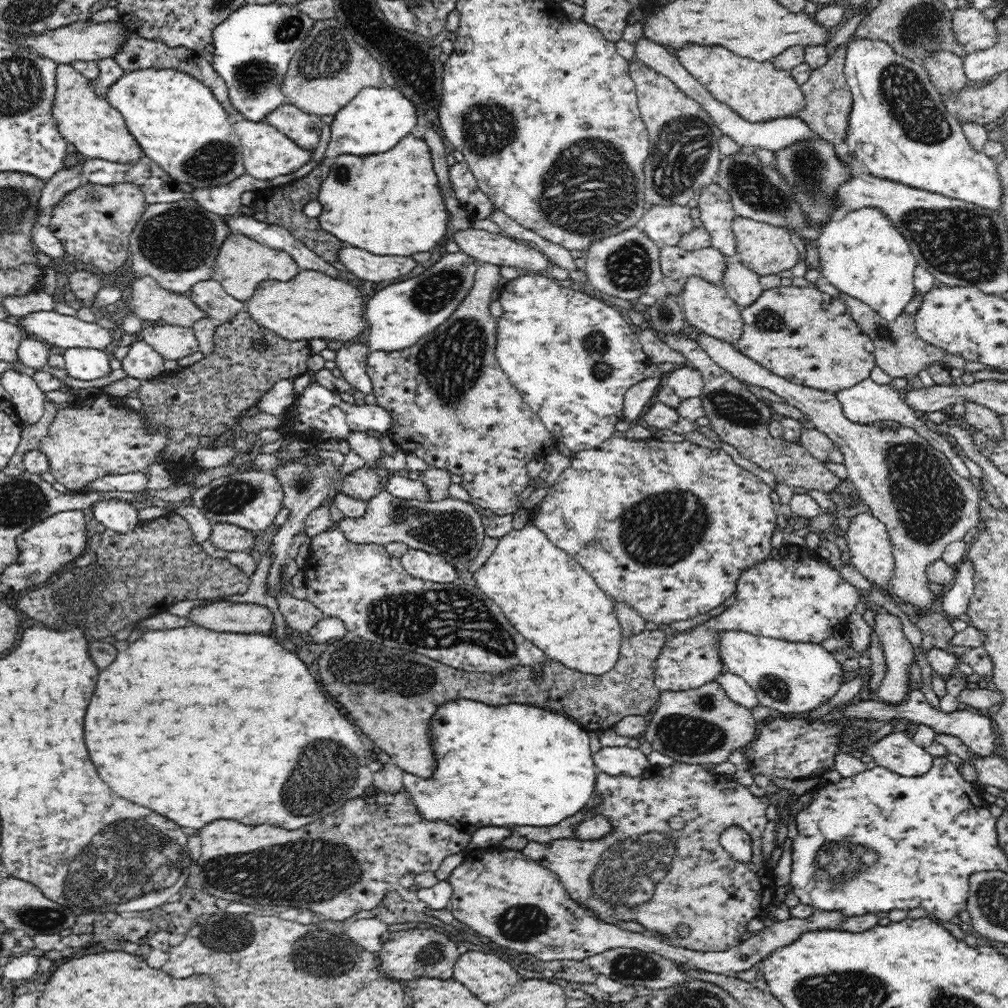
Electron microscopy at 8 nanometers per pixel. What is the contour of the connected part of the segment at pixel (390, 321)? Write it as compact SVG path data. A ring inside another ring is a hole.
M463 251L447 252L441 255L440 259L434 262L428 269L413 278L390 284L376 292L368 304L366 304L365 318L368 323L368 341L365 344L369 352L374 351L397 351L404 350L416 344L425 334L438 328L440 324L448 321L464 302L470 290L474 288L476 282L476 272L478 272L479 261Z

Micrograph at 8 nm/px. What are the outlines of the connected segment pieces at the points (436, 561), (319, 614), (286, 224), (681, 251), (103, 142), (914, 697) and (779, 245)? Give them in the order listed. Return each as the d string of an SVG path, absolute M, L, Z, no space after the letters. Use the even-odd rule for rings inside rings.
M408 549L399 558L404 570L419 580L432 583L452 583L458 578L458 573L438 555L424 551Z
M290 591L282 592L278 596L277 604L287 626L298 632L309 632L324 617L323 612L310 604L307 599L296 599Z
M325 163L314 168L304 178L290 184L276 185L266 190L255 191L255 201L252 204L252 208L255 212L253 217L256 220L285 228L296 240L299 240L304 246L307 246L325 261L335 261L337 260L335 252L346 244L342 243L336 236L326 232L320 226L318 217L309 218L302 211L305 204L312 202L312 200L318 200L319 188L326 179L326 176L328 176L329 170L329 163Z
M680 245L659 248L659 265L667 292L682 294L686 279L692 275L720 284L726 258L714 247L686 250Z
M72 65L56 66L52 120L60 136L63 136L68 144L75 146L75 150L86 159L104 159L120 164L134 162L144 154L127 129L124 117L107 99L97 94L90 84L91 81Z
M914 688L912 694L907 697L904 702L899 704L880 703L877 701L862 701L857 705L846 703L835 712L840 712L846 716L856 716L857 718L874 718L876 720L891 721L896 718L906 718L910 722L916 724L923 724L931 728L937 735L940 736L955 736L960 739L971 754L973 758L990 758L995 756L998 751L999 738L994 731L994 719L986 717L986 714L978 714L967 709L956 709L953 711L944 711L930 705L924 698L924 693L920 688Z
M738 214L735 216L731 227L735 234L736 249L738 249L737 259L760 276L778 274L778 272L790 270L798 264L801 247L794 235L786 228Z

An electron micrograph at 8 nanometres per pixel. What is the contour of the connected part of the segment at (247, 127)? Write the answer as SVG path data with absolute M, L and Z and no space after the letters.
M244 119L233 124L233 127L243 146L245 174L252 178L272 180L290 174L306 164L312 156L312 152L296 146L287 136L284 136L283 132L267 122L250 122Z

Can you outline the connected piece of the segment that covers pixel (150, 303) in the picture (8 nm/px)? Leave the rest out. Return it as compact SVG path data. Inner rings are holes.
M142 277L131 282L132 295L127 302L127 312L132 310L144 323L165 320L165 324L192 327L198 320L210 318L190 297L173 293L152 277Z

